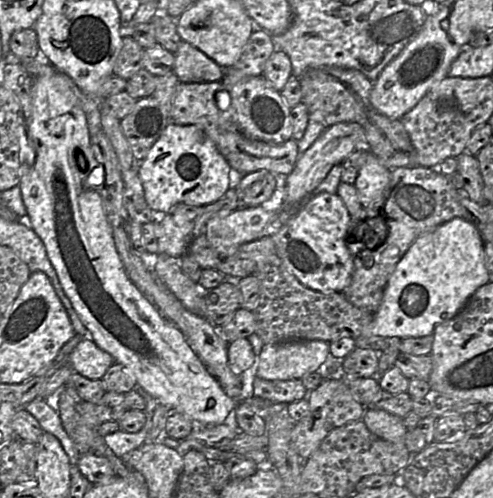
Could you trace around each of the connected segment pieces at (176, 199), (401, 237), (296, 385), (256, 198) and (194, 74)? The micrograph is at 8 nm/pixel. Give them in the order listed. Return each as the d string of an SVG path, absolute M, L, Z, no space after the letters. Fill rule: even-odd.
M169 123L147 156L137 163L145 199L152 210L168 213L179 203L205 206L229 188L231 166L200 125Z
M424 166L397 167L382 198L350 215L346 244L354 262L352 281L341 293L355 306L376 312L390 276L411 244L422 234L455 217L464 218L459 191L449 176Z
M256 375L253 379L253 396L262 400L289 404L307 395L308 391L301 379L266 380Z
M257 170L242 176L238 186L241 207L253 208L269 200L276 187L276 175L268 170Z
M181 41L174 56L174 73L181 82L218 81L224 76L221 66L186 41Z

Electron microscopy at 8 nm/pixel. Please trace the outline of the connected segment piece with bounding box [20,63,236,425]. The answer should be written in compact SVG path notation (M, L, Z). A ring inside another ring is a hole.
M47 63L37 68L31 67L31 74L34 77L32 110L26 126L29 143L36 151L36 159L31 167L21 164L20 188L27 210L27 224L43 241L65 295L84 326L92 333L97 346L129 371L137 386L154 397L157 403L183 413L194 422L204 425L223 424L235 408L236 400L225 393L189 346L183 333L139 291L124 268L104 211L102 181L90 175L99 163L93 153L85 113L72 91L74 82Z

